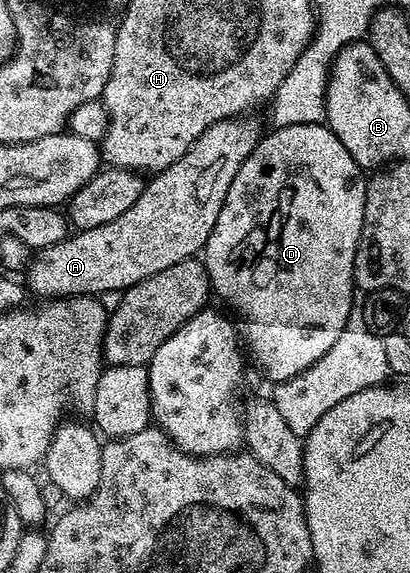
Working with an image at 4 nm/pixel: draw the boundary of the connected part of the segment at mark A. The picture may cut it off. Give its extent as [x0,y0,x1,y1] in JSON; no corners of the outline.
[27,117,263,301]

